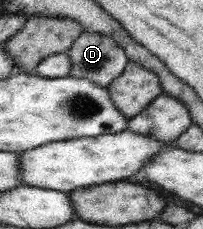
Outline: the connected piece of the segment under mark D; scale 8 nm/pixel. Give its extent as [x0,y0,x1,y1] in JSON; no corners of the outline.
[66,31,129,88]

